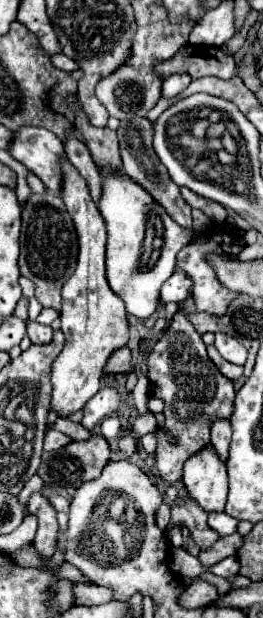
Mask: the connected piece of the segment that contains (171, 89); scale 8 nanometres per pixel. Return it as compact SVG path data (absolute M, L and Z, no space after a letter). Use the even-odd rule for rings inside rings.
M170 75L170 77L166 77L164 79L164 85L162 85L162 97L166 97L166 99L172 99L172 97L176 97L176 95L180 95L188 85L190 85L190 75Z

